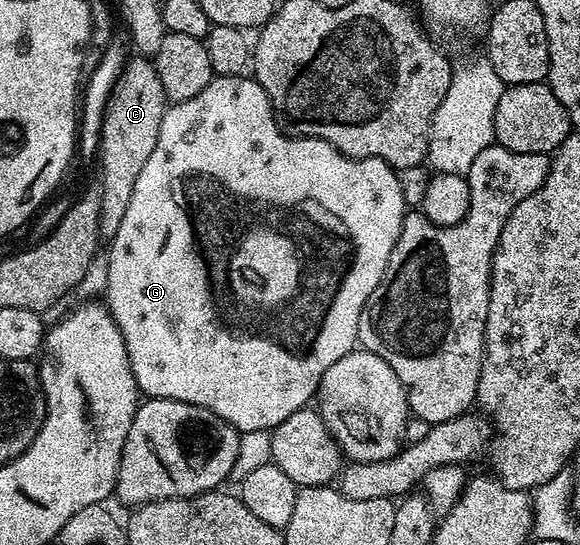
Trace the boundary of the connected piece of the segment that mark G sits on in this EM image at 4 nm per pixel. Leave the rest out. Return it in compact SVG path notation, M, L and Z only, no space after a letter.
M215 76L208 88L192 96L192 100L167 105L160 136L156 136L156 148L152 148L144 172L136 176L136 188L132 188L132 200L128 200L124 221L116 228L116 236L108 242L110 263L106 266L104 302L124 336L132 376L139 391L146 398L180 400L184 404L208 408L242 434L273 430L280 420L288 420L292 412L303 409L309 403L306 401L317 395L324 372L328 372L340 356L355 349L360 312L368 296L376 292L384 268L388 268L388 256L392 256L392 248L396 248L407 213L398 171L393 166L379 158L349 158L324 140L287 134L278 125L264 88L260 88L253 77Z

